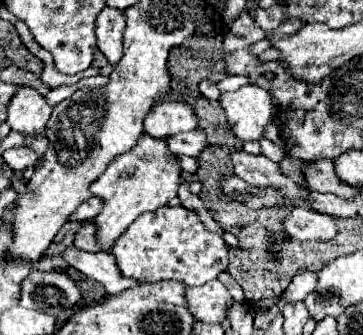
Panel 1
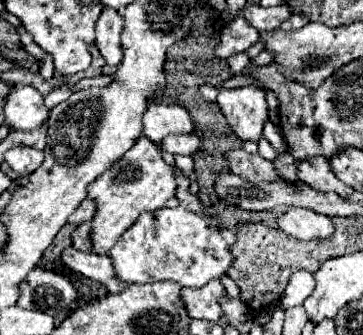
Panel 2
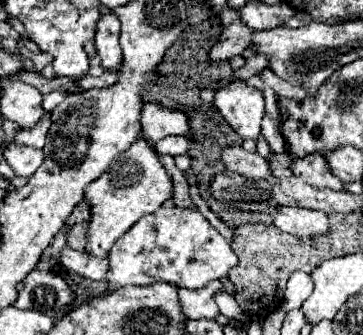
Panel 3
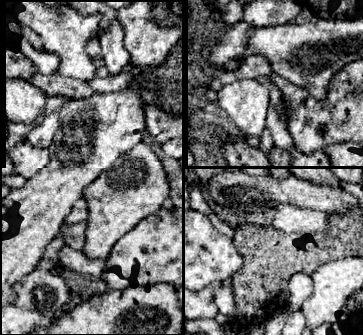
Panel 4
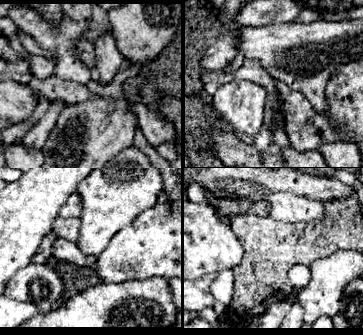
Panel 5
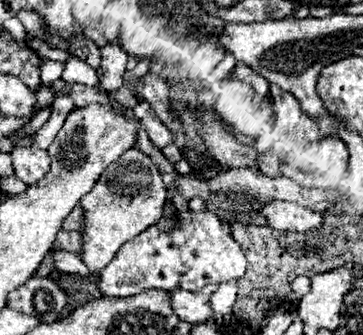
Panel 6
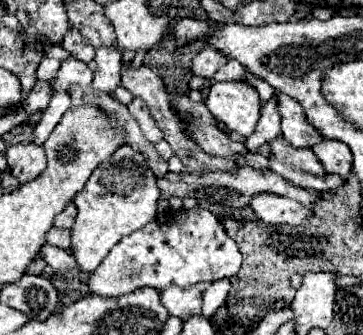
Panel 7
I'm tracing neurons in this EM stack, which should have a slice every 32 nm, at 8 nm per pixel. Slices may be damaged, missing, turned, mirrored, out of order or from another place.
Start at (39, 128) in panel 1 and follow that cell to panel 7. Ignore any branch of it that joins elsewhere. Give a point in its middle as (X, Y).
(4, 89)

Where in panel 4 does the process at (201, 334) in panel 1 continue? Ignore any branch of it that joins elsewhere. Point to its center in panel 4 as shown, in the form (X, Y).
(216, 331)

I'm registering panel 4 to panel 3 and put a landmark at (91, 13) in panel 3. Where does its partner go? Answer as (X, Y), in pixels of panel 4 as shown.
(97, 14)

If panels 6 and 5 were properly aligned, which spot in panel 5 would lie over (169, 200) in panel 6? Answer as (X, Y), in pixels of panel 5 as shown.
(163, 189)

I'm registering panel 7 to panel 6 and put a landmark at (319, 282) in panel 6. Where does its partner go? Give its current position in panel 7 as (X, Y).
(314, 279)

